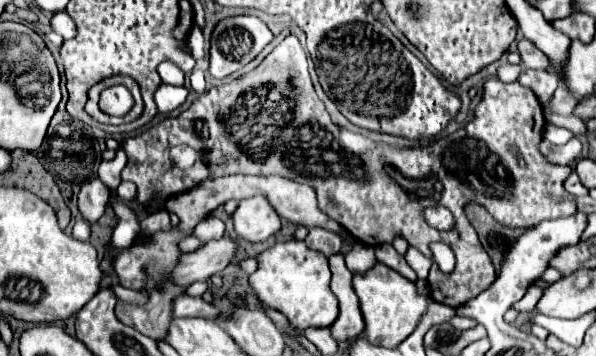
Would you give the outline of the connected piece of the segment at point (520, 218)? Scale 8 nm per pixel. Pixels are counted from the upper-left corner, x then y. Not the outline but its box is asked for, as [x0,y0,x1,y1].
[122,34,576,308]

